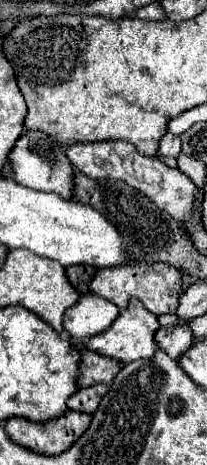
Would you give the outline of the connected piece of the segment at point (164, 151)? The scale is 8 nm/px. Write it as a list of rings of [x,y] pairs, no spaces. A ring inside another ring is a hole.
[[[167,133],[161,141],[159,141],[159,151],[157,155],[163,157],[177,157],[181,153],[181,139],[173,133]]]

